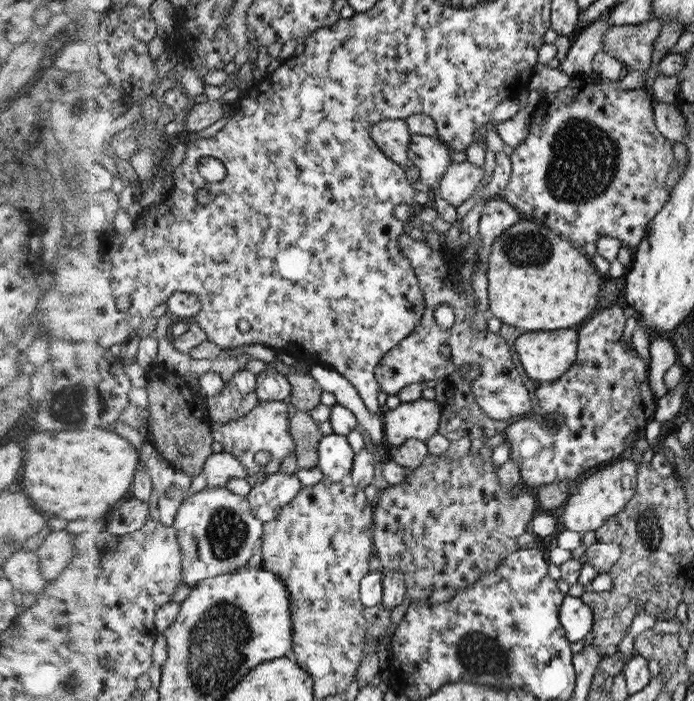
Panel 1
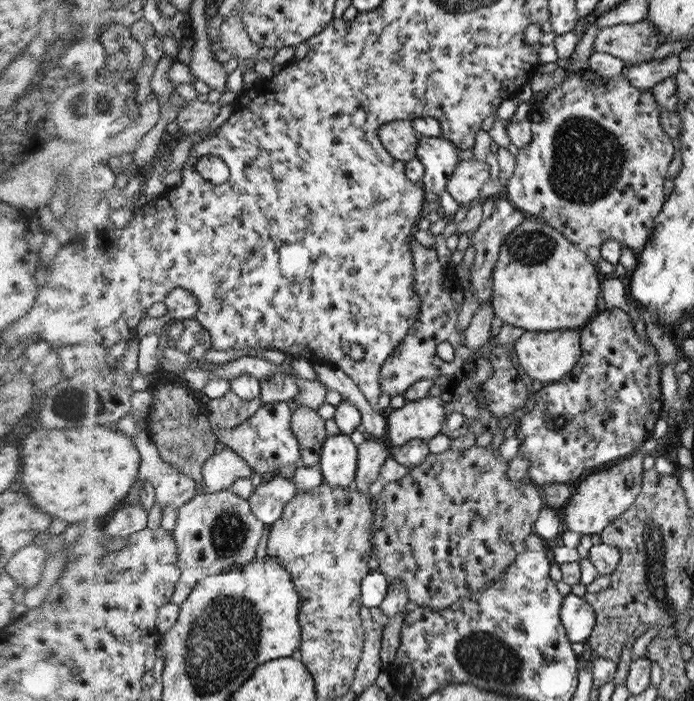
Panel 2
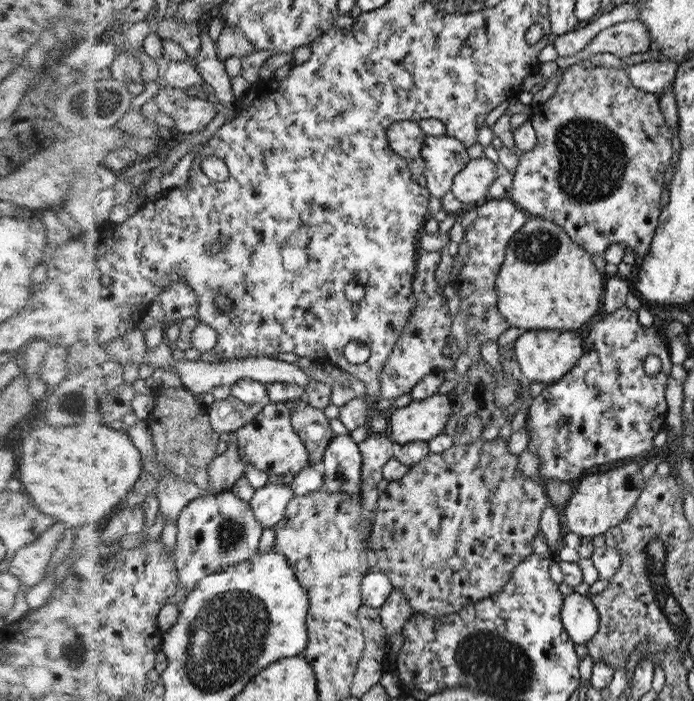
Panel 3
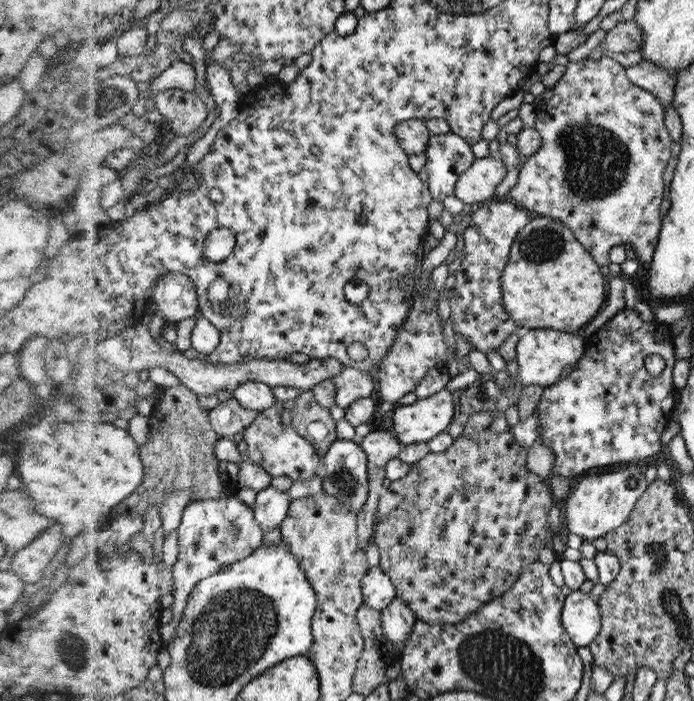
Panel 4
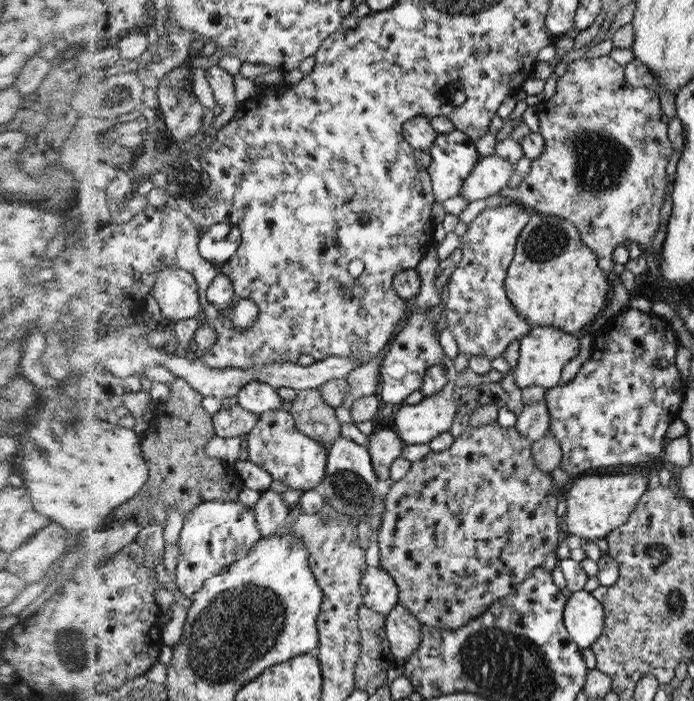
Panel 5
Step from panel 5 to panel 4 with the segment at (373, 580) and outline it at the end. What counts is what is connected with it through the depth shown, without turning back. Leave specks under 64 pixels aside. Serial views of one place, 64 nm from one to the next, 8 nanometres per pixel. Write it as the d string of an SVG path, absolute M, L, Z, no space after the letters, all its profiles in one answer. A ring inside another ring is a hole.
M379 566L370 567L370 571L365 574L361 581L361 592L366 605L379 611L384 611L397 598L397 588L393 585L392 578Z

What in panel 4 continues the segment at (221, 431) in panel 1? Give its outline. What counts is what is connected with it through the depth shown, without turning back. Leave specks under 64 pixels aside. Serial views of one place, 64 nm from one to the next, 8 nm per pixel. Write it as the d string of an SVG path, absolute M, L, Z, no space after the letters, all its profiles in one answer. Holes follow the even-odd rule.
M284 402L261 412L256 422L242 432L248 444L248 460L268 470L272 477L290 477L293 483L312 481L318 477L318 470L325 464L325 458L313 444L294 426L293 410L285 408Z

